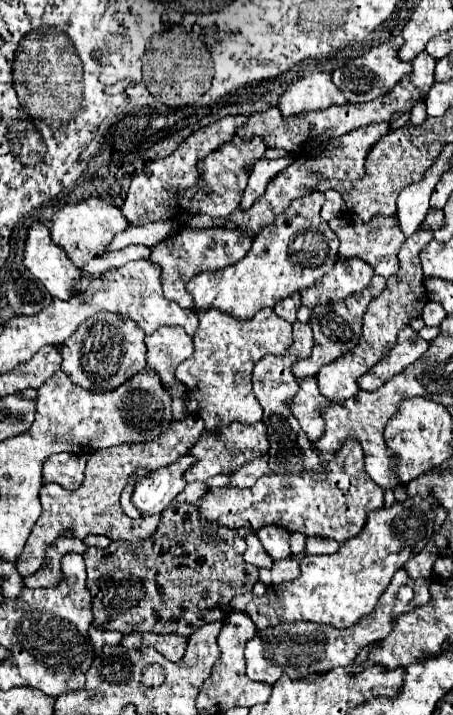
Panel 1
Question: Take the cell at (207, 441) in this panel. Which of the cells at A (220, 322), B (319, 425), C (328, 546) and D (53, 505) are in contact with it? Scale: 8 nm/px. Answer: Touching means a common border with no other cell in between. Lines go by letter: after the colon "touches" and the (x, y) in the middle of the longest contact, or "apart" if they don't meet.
A: touches (231, 424)
B: apart
C: apart
D: touches (196, 442)

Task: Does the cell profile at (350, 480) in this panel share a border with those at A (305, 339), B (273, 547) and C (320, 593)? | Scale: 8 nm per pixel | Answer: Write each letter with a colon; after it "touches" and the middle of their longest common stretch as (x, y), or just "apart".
A: touches (301, 473)
B: touches (274, 525)
C: touches (364, 526)

